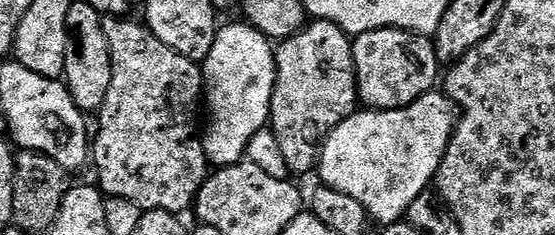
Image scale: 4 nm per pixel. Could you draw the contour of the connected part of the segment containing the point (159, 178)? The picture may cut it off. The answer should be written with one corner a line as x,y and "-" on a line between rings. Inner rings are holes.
108,16
103,21
105,42
109,42
109,54
113,66
113,82
109,82
109,94
105,94
105,102
97,113
99,129
96,132
94,129
93,132
93,164
95,160
95,172
99,175
97,187
104,197
125,198
125,202
133,202
133,206
143,209
144,212
165,210
166,212
183,214
186,208
188,211
194,205
195,200
199,197
203,181
209,175
209,163
201,139
201,97
204,95
203,69
196,61
185,58
181,54
177,54
177,50
165,46
165,42
161,42
148,30
146,23
139,21
138,24
137,21
131,19
121,16

